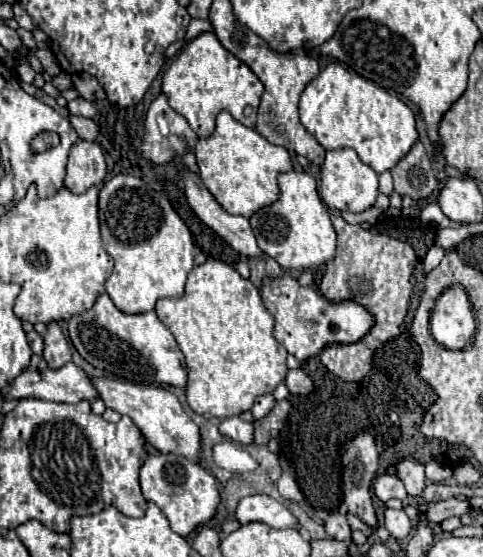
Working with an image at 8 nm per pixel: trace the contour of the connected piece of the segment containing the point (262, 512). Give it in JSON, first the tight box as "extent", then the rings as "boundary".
{"extent":[236,496,300,530],"boundary":[[[246,496],[240,500],[236,508],[236,518],[240,524],[250,522],[264,522],[270,528],[296,528],[300,530],[298,520],[292,516],[292,512],[278,500],[270,496]]]}

